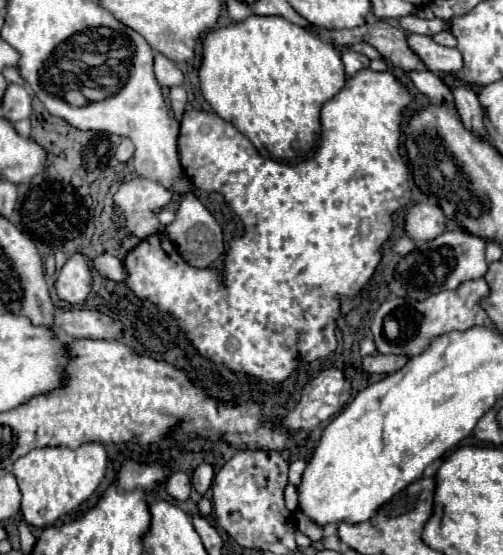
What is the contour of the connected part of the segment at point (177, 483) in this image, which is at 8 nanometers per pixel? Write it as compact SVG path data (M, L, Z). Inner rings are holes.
M173 473L167 481L167 493L175 499L175 501L187 501L189 493L191 493L191 481L185 473Z

